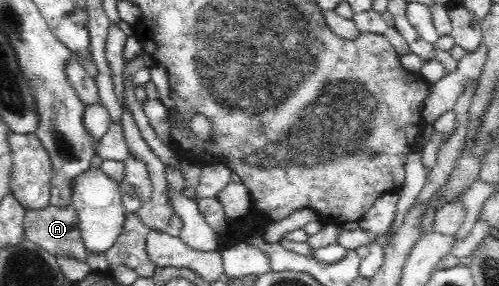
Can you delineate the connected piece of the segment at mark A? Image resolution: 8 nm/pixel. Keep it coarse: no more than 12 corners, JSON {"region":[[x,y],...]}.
{"region":[[73,205],[25,210],[27,240],[87,261]]}

